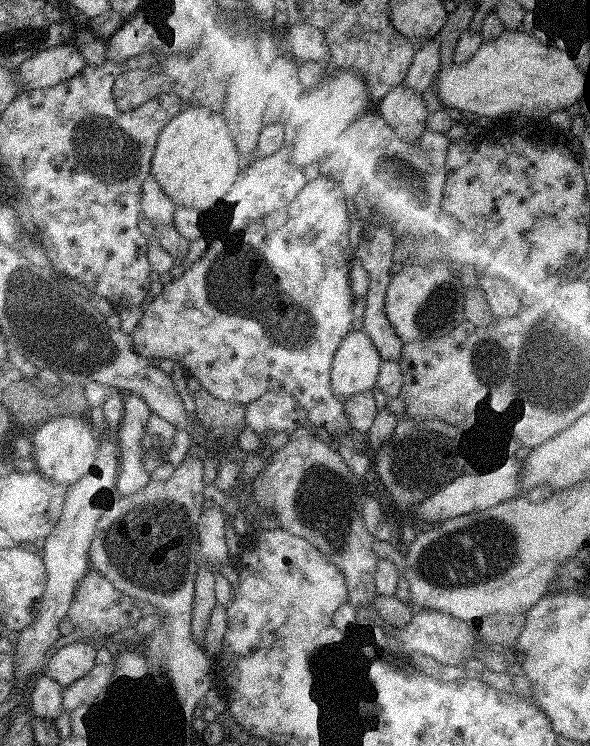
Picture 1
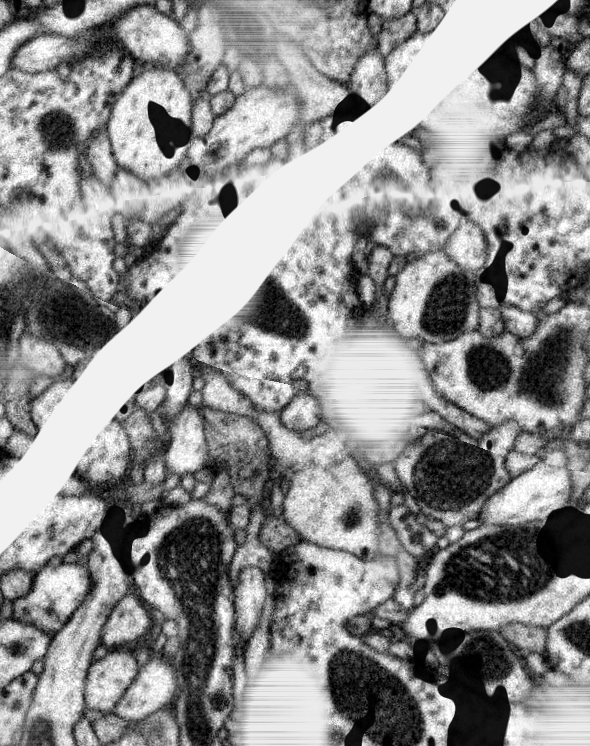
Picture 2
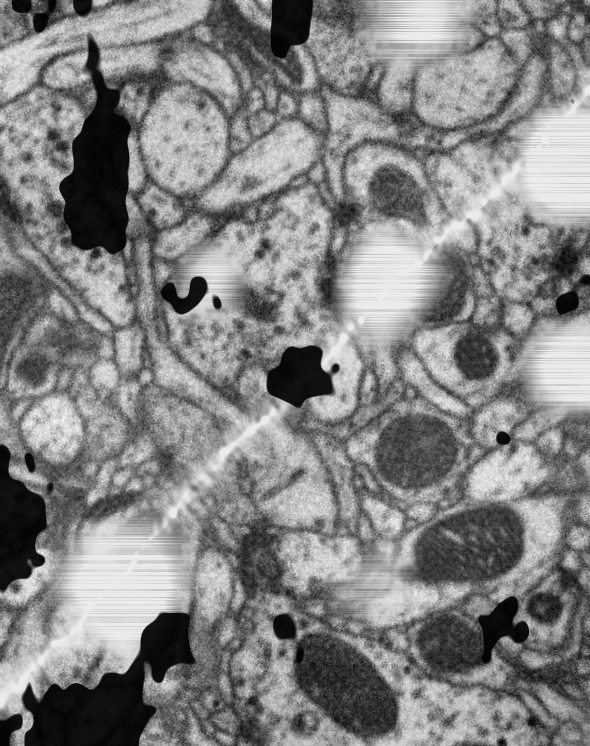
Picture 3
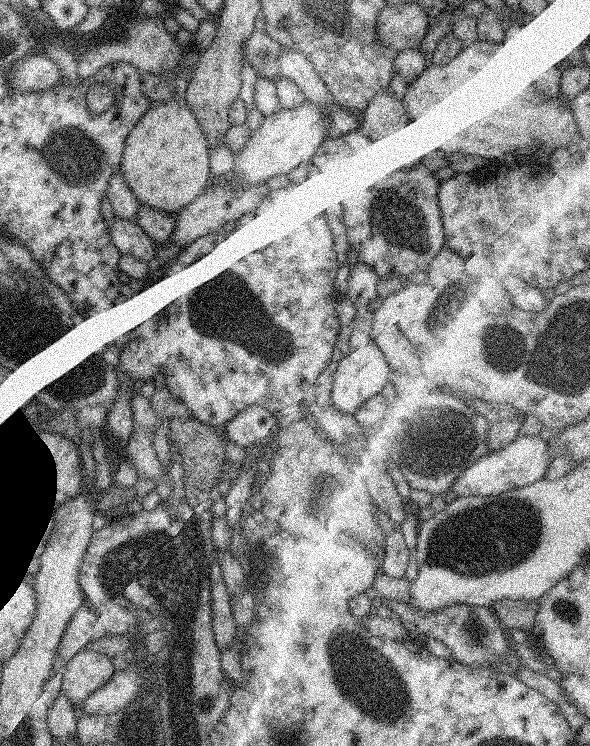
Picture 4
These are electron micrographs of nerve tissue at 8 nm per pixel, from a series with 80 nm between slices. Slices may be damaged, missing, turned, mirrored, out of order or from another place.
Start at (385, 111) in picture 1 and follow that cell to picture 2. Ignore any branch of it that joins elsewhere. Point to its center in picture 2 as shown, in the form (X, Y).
(368, 86)

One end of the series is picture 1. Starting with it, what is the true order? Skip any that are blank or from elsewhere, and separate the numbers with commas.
1, 4, 2, 3

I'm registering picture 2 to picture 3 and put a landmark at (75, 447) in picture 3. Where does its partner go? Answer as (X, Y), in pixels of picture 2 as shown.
(120, 461)

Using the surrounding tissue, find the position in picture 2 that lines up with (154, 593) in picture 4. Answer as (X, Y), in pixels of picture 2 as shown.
(175, 597)

